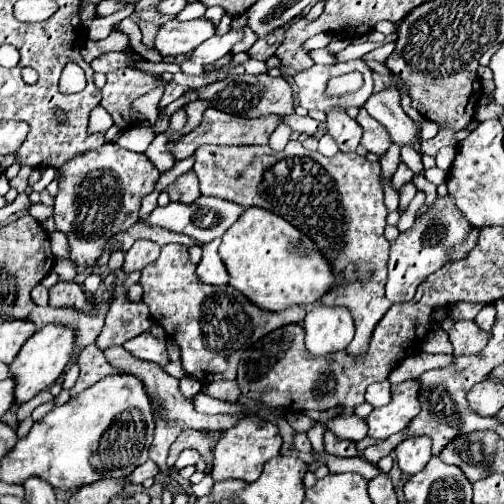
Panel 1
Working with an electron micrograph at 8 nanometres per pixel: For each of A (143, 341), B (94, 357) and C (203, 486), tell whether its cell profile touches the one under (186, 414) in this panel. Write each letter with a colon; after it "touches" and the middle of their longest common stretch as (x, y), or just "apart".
A: touches (141, 359)
B: touches (112, 364)
C: apart

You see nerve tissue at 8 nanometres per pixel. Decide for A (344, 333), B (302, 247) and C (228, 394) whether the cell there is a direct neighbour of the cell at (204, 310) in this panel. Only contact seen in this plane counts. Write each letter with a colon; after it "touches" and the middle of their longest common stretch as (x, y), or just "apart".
A: touches (305, 316)
B: touches (259, 306)
C: touches (221, 379)

